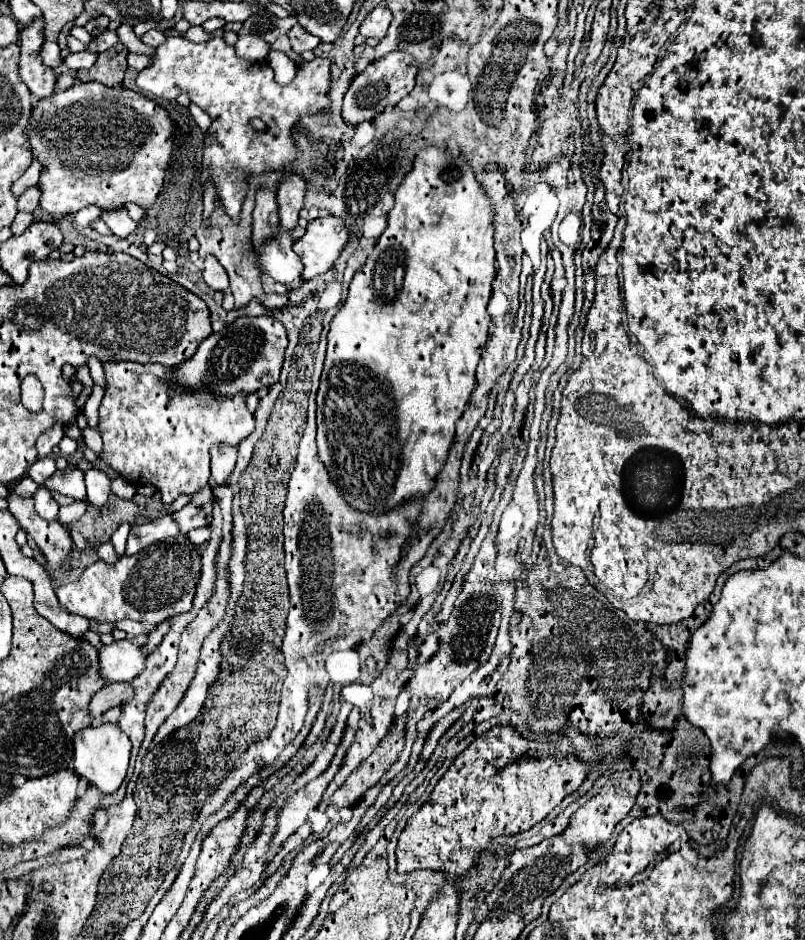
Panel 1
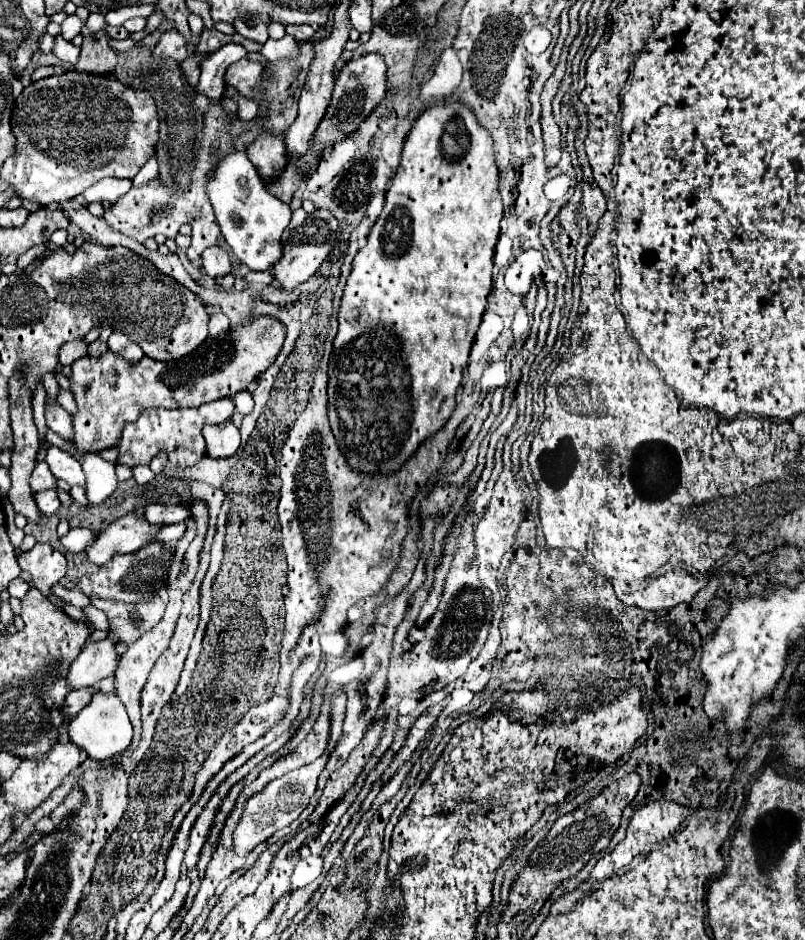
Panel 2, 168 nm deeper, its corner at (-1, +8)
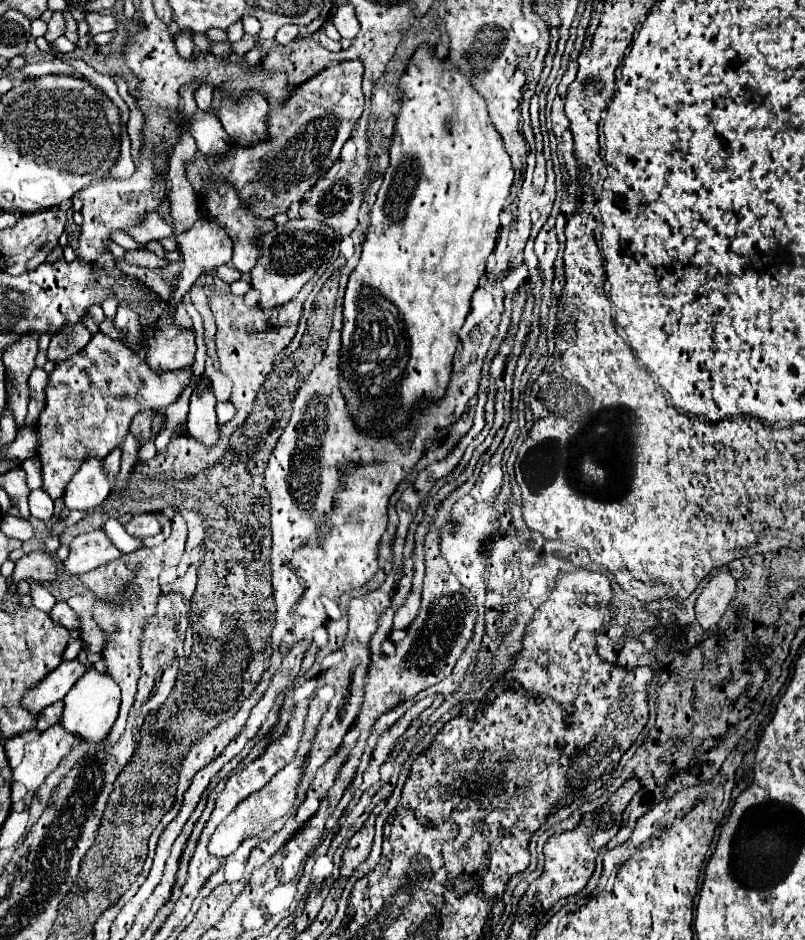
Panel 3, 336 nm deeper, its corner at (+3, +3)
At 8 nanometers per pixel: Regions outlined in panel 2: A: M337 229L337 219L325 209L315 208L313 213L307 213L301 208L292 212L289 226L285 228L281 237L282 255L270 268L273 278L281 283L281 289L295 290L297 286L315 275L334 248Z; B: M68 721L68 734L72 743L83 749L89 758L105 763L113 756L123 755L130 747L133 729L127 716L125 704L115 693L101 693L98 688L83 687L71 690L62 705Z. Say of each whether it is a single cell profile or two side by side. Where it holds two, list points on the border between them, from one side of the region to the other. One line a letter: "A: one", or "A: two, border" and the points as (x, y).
A: one
B: two, border (97, 688), (85, 706), (67, 720)

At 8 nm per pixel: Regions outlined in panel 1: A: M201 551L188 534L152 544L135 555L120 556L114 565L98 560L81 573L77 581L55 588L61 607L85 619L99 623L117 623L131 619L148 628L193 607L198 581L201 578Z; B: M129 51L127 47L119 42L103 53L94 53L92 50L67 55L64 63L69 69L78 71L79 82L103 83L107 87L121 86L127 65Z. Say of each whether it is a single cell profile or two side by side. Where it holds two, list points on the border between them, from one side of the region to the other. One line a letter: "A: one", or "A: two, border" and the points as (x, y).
A: one
B: two, border (99, 53), (91, 66), (77, 70)

